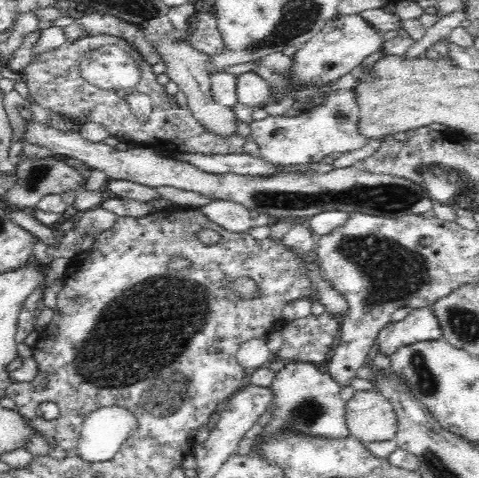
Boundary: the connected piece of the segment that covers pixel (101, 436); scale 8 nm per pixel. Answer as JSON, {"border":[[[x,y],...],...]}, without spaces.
{"border":[[[122,408],[95,410],[91,413],[87,435],[78,443],[78,451],[91,461],[110,459],[136,426],[135,419]]]}

